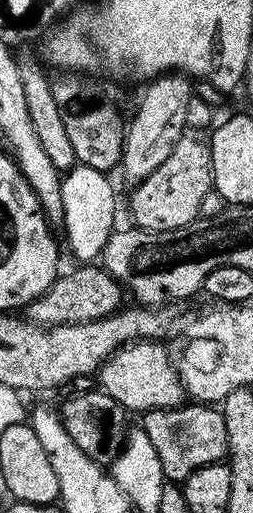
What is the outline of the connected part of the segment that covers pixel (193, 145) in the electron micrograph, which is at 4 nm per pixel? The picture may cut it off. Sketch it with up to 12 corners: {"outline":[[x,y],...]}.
{"outline":[[184,134],[131,191],[147,232],[200,219],[213,191],[210,143]]}

